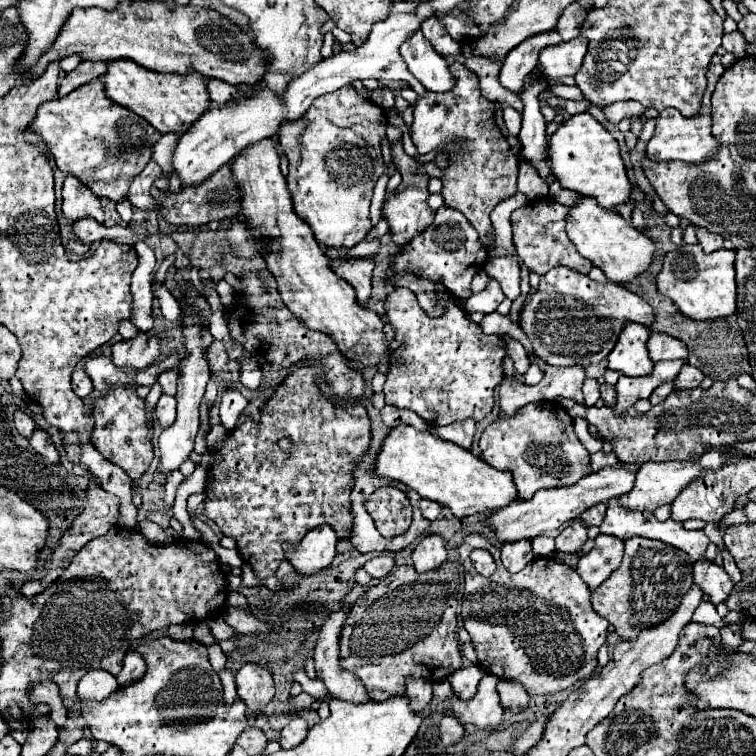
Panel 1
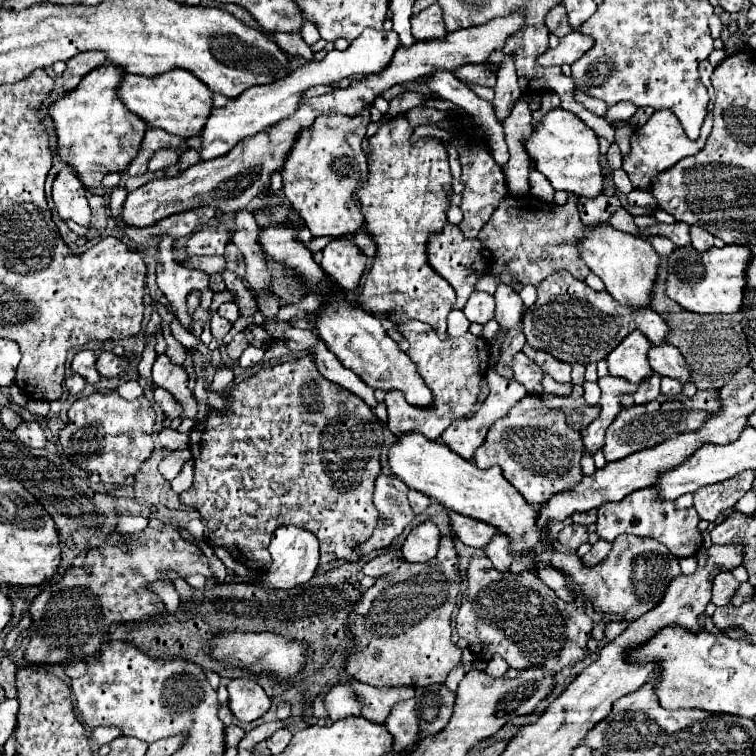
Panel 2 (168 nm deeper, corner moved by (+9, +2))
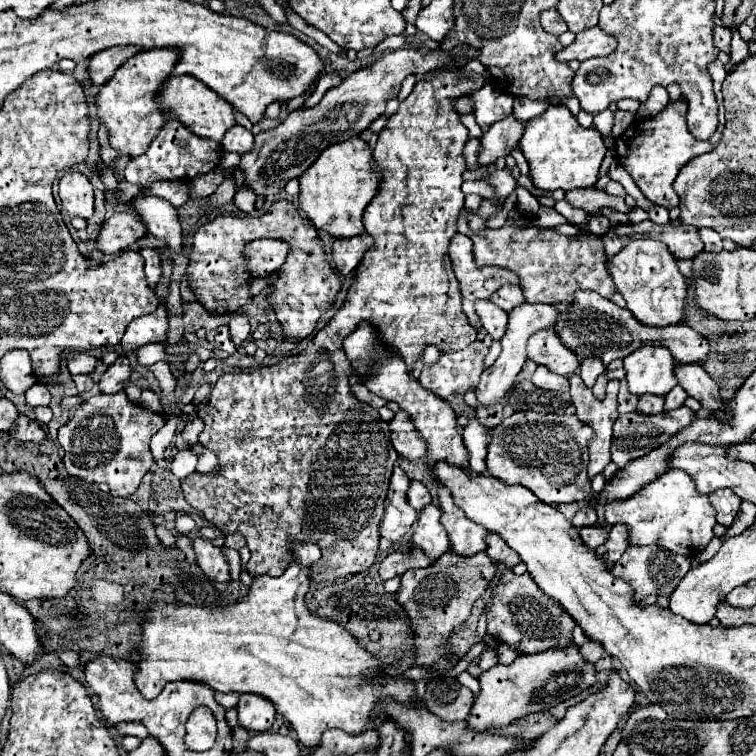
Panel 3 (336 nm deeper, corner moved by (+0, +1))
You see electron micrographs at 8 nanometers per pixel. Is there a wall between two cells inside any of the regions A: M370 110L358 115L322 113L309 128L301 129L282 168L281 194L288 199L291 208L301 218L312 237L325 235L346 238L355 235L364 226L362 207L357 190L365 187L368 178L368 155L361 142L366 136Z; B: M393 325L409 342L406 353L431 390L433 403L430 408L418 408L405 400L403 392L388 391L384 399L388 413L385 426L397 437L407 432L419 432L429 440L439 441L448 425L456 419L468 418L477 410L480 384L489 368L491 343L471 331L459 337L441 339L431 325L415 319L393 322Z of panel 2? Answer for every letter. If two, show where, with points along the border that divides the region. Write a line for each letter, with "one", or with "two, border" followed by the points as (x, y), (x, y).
A: one
B: one

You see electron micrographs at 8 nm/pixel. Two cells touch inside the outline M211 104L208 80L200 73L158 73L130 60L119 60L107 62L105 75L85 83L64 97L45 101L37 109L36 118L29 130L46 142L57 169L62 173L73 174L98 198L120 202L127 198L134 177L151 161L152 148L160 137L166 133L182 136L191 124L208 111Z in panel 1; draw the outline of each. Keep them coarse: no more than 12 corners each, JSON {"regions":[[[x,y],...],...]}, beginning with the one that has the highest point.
{"regions":[[[107,62],[108,98],[182,136],[211,107],[200,73]],[[103,76],[29,130],[98,198],[127,198],[162,137]]]}

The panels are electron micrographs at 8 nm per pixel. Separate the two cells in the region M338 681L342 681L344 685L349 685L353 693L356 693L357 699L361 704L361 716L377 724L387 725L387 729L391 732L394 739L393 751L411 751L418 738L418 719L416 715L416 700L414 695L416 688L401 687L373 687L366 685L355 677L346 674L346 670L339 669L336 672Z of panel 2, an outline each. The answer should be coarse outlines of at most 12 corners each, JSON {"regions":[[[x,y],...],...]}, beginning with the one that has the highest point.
{"regions":[[[336,672],[361,704],[361,716],[384,724],[393,705],[416,688],[373,687]],[[414,698],[393,705],[384,725],[393,751],[411,751],[418,738]]]}

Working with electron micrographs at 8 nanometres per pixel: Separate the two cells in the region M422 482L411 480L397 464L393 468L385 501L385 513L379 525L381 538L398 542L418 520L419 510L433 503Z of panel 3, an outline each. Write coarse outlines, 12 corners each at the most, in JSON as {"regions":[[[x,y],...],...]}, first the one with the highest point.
{"regions":[[[393,468],[379,525],[398,542],[418,520],[406,501],[411,478]],[[412,479],[406,501],[416,511],[434,502],[428,488]]]}

